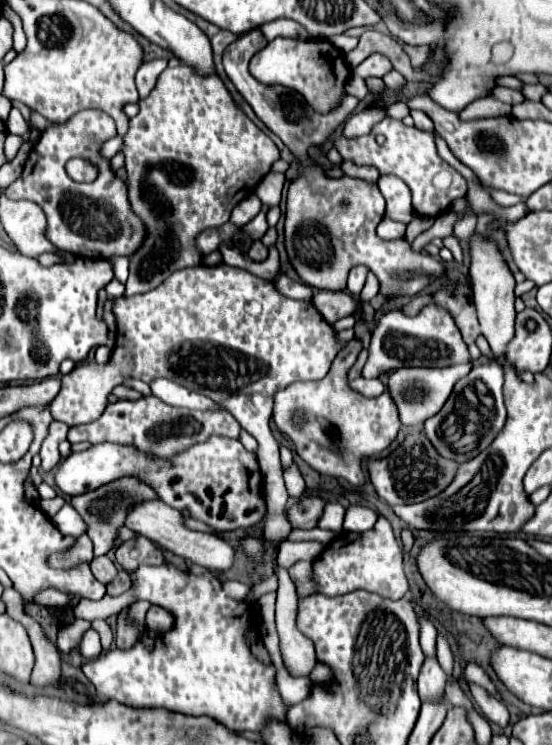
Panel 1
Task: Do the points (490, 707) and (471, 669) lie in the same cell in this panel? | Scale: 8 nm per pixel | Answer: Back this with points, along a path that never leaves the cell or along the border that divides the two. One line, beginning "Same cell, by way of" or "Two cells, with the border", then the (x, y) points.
Two cells, with the border (469, 683), (478, 683), (480, 686), (485, 687), (487, 691), (490, 691), (493, 695), (495, 695), (497, 699), (500, 698)

